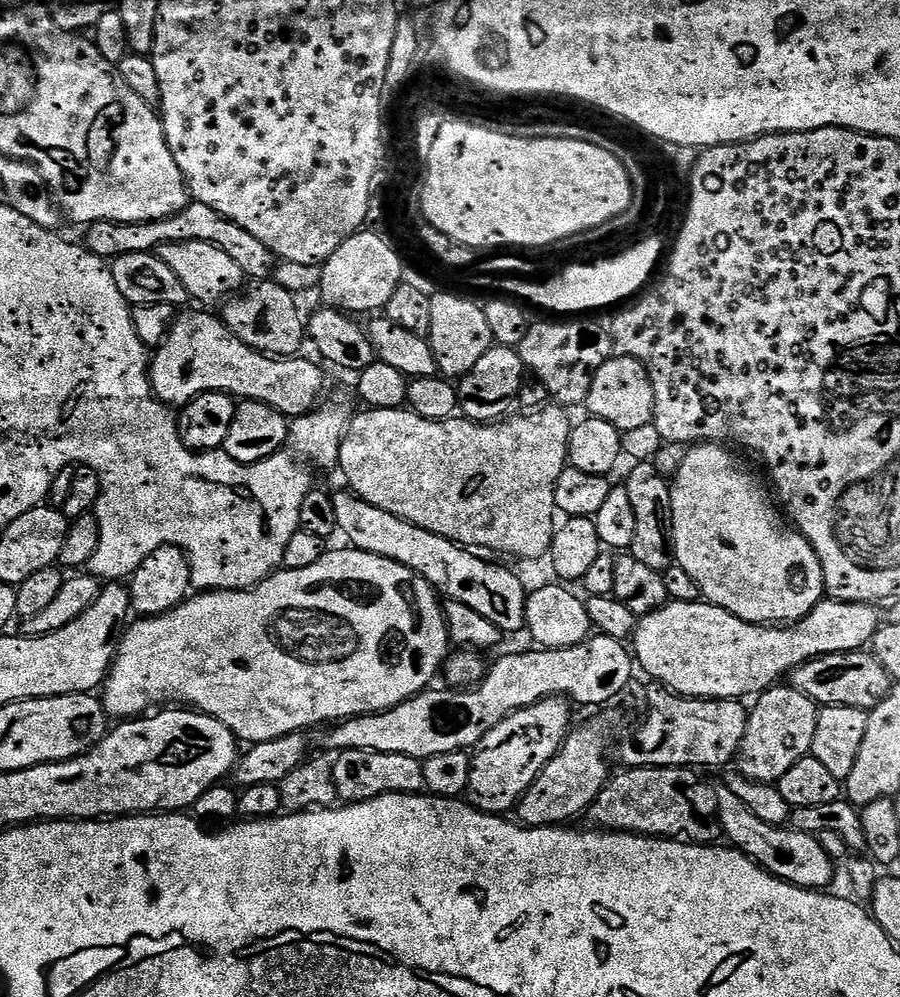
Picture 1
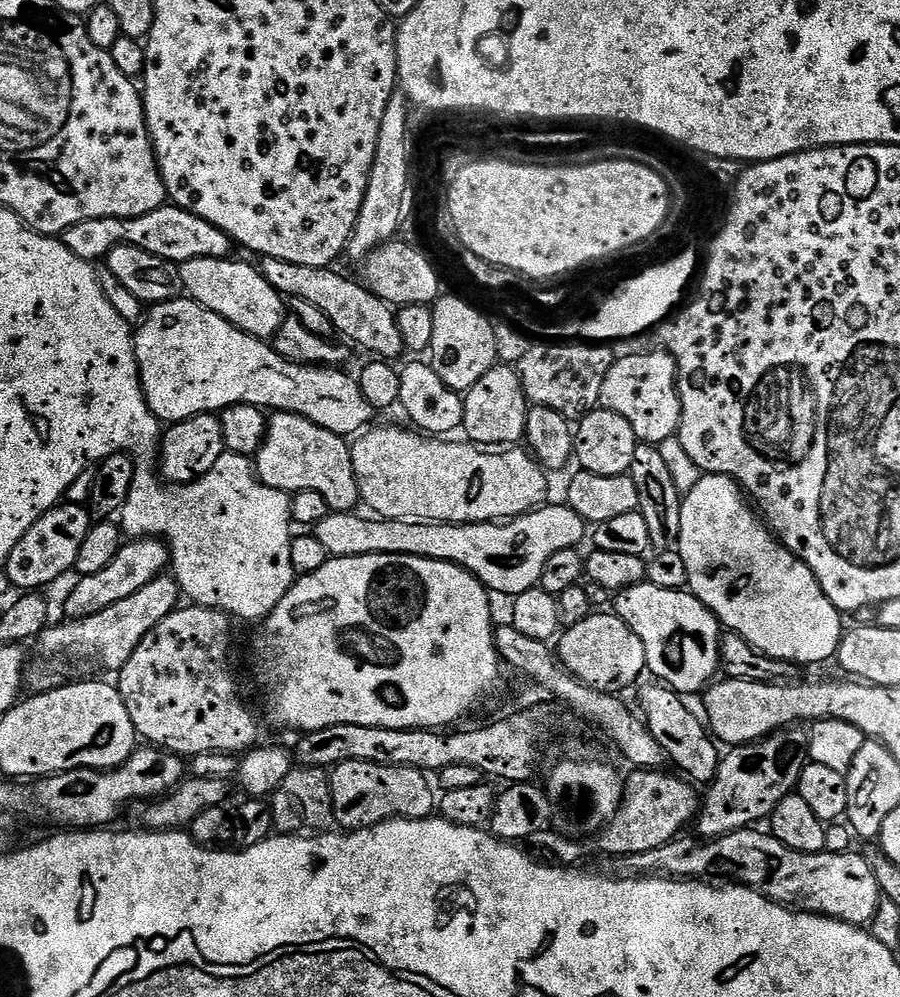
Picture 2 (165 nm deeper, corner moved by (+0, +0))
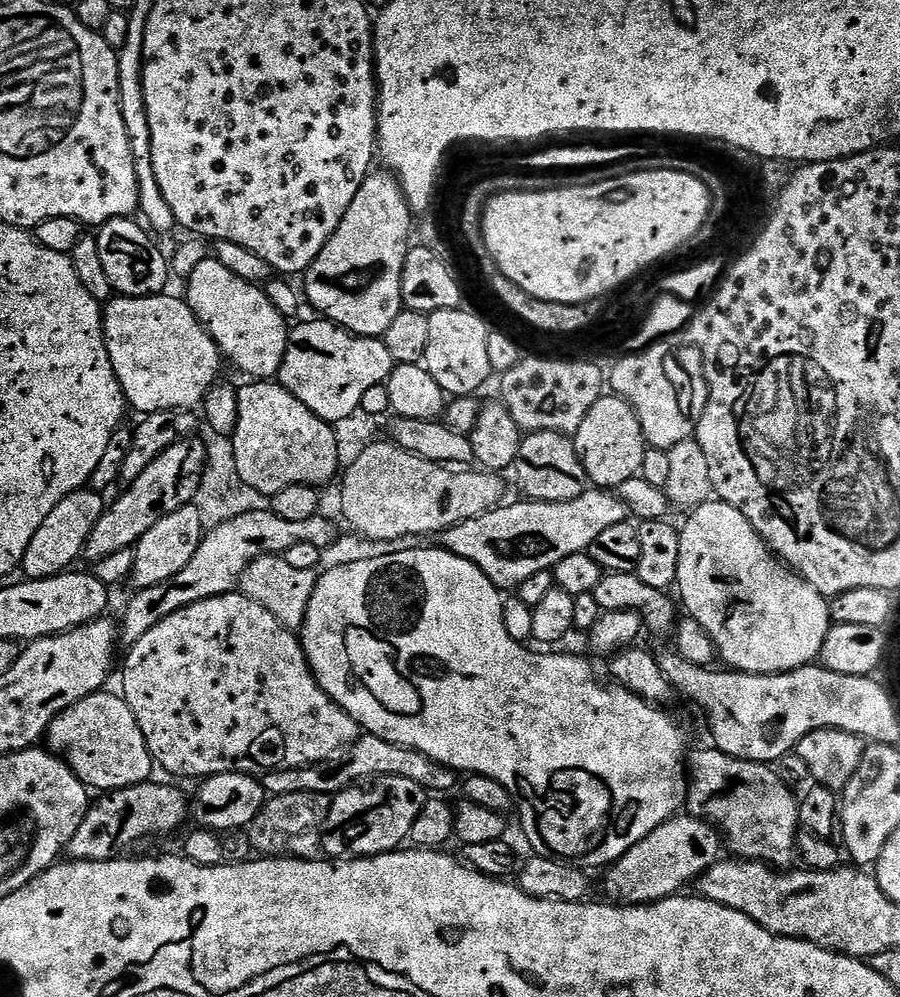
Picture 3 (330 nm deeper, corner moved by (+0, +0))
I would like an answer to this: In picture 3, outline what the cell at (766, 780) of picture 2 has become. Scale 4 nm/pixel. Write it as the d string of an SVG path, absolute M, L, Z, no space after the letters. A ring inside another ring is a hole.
M677 814L658 830L646 834L642 842L630 846L622 858L603 873L604 892L609 901L625 904L657 904L668 896L677 895L693 883L710 866L721 859L722 836L707 820Z

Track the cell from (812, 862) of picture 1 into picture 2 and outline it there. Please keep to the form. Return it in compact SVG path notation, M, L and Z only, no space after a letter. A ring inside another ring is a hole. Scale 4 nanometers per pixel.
M659 682L651 683L646 685L640 692L641 709L639 708L643 719L648 725L650 734L654 734L658 746L662 746L662 750L667 754L671 767L677 773L683 774L693 785L711 785L718 774L722 759L722 752L716 749L718 747L717 741L710 735L705 721L700 716L699 720L680 701L683 700L681 693L673 692L671 688Z

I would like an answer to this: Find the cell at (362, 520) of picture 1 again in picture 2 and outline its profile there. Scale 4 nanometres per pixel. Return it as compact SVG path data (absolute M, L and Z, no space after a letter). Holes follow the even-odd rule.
M277 412L271 417L266 438L255 454L254 467L266 486L289 494L315 490L326 498L331 511L355 513L356 504L361 503L349 441L293 412Z

